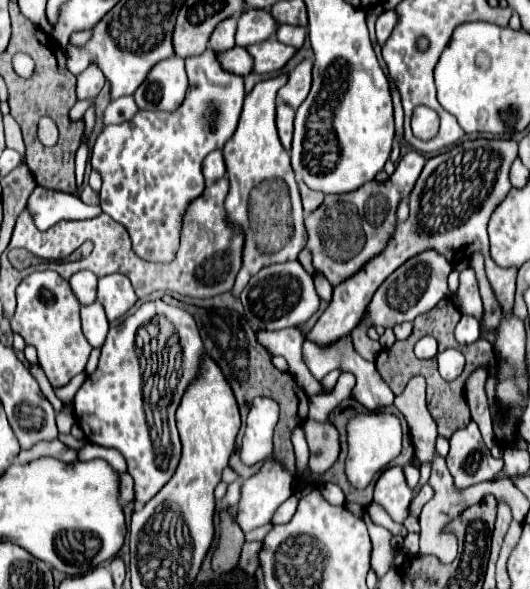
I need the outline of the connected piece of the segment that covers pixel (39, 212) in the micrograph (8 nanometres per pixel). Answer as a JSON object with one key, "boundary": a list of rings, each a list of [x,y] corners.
{"boundary":[[[36,186],[28,198],[28,210],[40,230],[48,230],[60,220],[88,220],[102,212],[100,206],[84,204],[78,194],[56,192],[42,186]]]}

